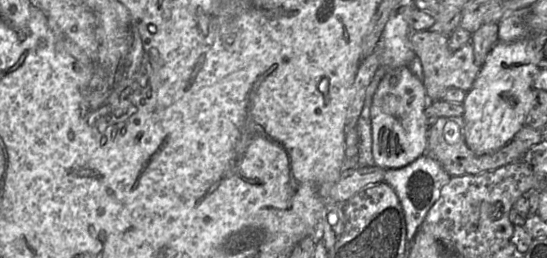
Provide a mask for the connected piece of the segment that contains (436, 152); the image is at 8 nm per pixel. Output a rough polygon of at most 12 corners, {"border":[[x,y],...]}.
{"border":[[462,116],[428,128],[428,155],[451,177],[496,170],[522,160],[511,140],[476,155]]}

